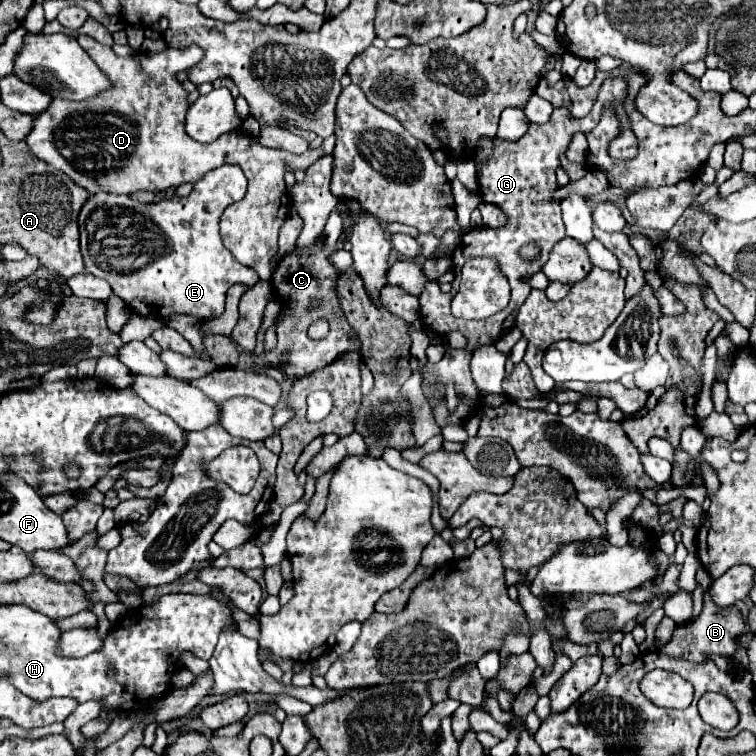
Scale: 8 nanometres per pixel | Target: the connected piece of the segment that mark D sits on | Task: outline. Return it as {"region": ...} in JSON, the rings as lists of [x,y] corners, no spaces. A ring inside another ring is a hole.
{"region":[[[79,35],[79,45],[91,55],[91,59],[97,63],[99,69],[111,79],[111,89],[101,91],[99,95],[85,99],[85,101],[69,101],[69,99],[53,99],[51,107],[45,113],[45,125],[47,127],[33,127],[31,135],[27,135],[27,145],[31,147],[33,155],[47,161],[55,169],[67,173],[77,185],[89,191],[89,195],[95,193],[115,193],[115,195],[133,195],[137,191],[153,191],[161,193],[167,189],[177,189],[181,183],[195,184],[211,169],[221,165],[239,165],[249,179],[249,189],[243,197],[243,201],[237,201],[227,207],[227,211],[221,217],[221,237],[223,245],[231,251],[233,259],[241,265],[247,265],[259,273],[263,281],[271,279],[271,255],[277,251],[277,239],[279,229],[289,213],[289,193],[285,187],[285,167],[299,167],[305,169],[311,163],[315,163],[321,157],[321,149],[307,151],[303,155],[293,155],[283,149],[271,149],[263,147],[257,137],[251,137],[243,133],[243,129],[227,131],[217,141],[203,145],[195,139],[191,139],[185,133],[185,113],[191,105],[189,93],[181,87],[181,81],[177,79],[179,71],[185,71],[193,65],[197,65],[203,59],[203,49],[199,45],[189,45],[185,49],[177,47],[165,47],[161,53],[135,53],[133,57],[119,57],[113,53],[111,47],[105,47],[91,39],[89,35]],[[63,119],[79,119],[79,127],[63,127]],[[45,135],[51,135],[61,141],[49,141],[45,143]]]}

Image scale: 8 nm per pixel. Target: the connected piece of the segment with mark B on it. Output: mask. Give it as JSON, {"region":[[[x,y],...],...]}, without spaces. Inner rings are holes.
{"region":[[[705,593],[705,603],[703,603],[703,611],[697,617],[697,621],[687,623],[687,625],[677,625],[671,643],[667,643],[665,647],[661,647],[659,651],[667,653],[667,655],[675,655],[675,657],[683,657],[683,659],[691,659],[697,663],[707,661],[705,653],[719,653],[723,657],[731,657],[731,653],[735,653],[735,643],[739,633],[745,629],[745,619],[739,615],[739,611],[735,611],[733,607],[721,609],[715,607],[711,603],[711,595]]]}

